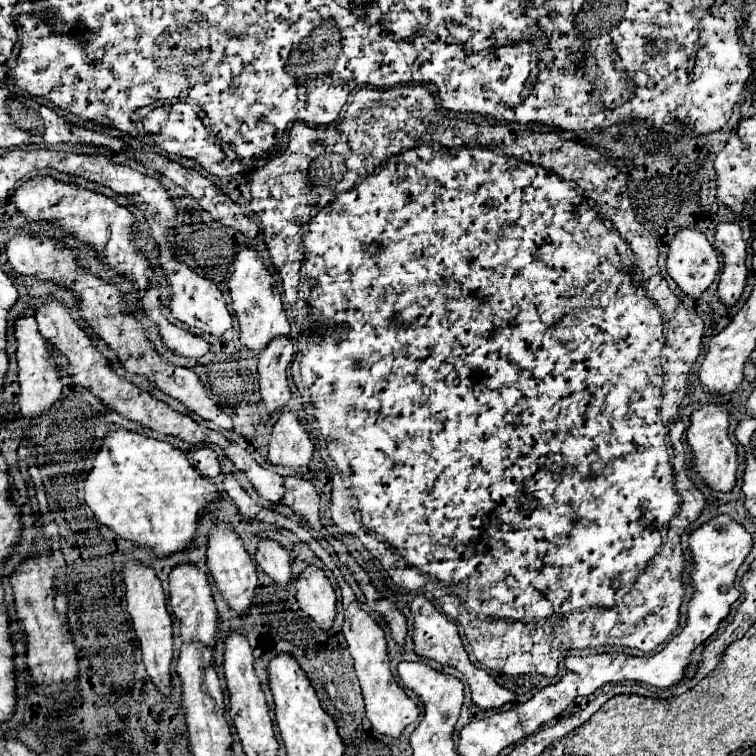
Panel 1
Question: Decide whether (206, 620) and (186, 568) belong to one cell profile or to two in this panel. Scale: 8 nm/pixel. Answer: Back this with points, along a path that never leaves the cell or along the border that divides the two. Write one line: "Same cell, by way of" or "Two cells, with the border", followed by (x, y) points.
Same cell, by way of (202, 600)

